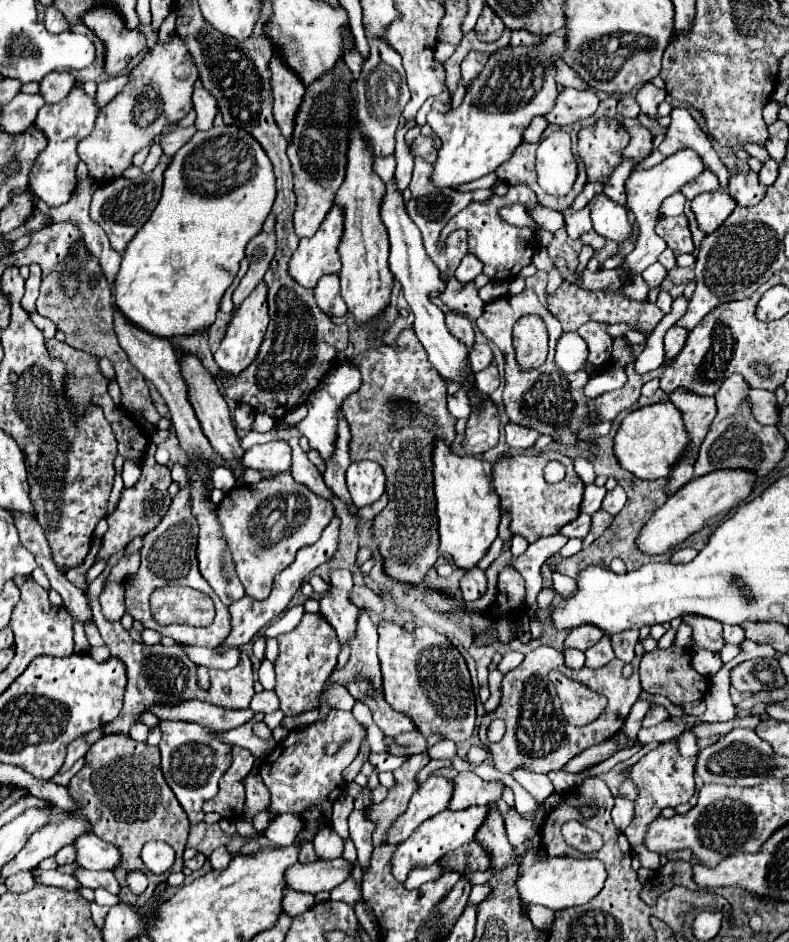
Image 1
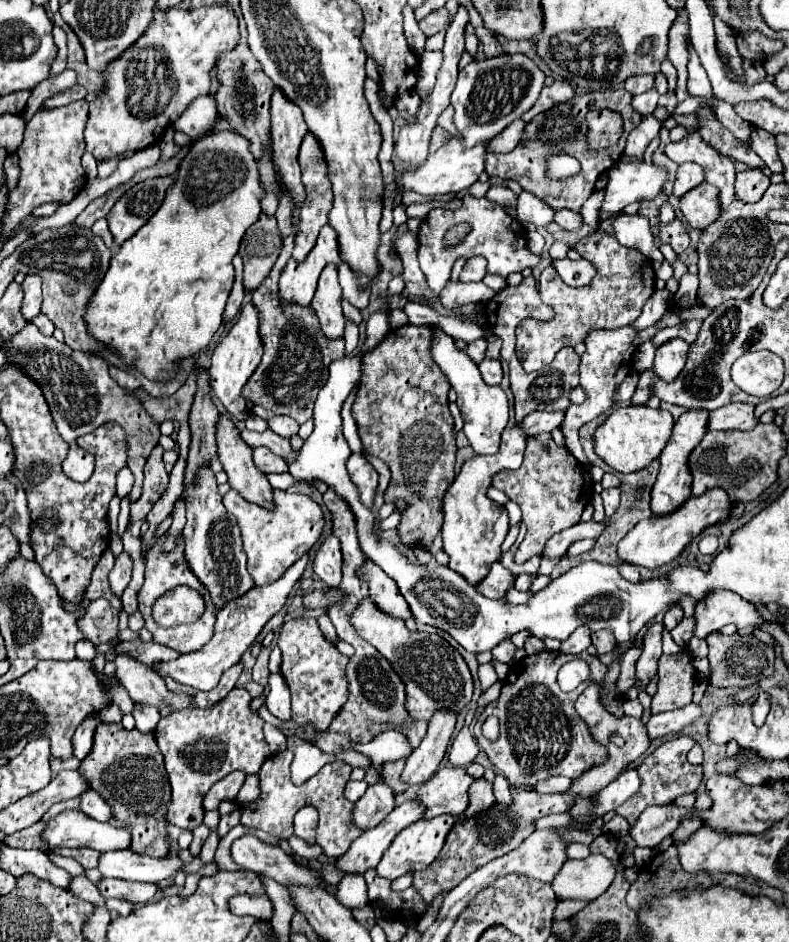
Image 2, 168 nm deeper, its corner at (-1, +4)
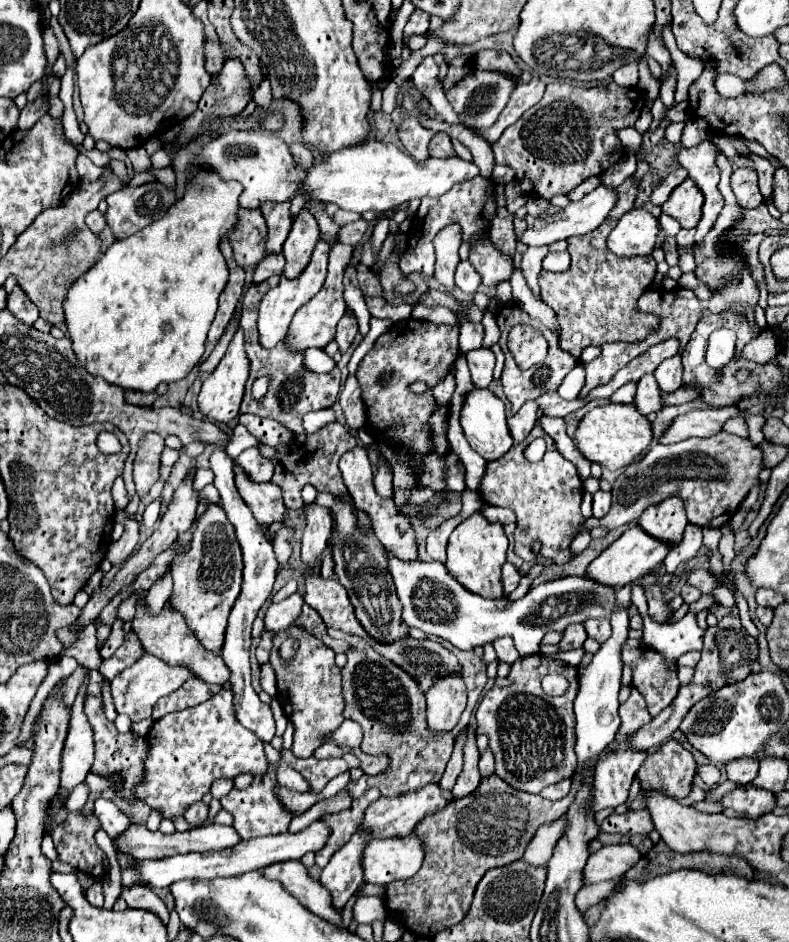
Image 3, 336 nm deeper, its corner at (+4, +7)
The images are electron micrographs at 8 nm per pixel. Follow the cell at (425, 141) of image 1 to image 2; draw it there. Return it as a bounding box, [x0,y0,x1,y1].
[429,127,451,153]

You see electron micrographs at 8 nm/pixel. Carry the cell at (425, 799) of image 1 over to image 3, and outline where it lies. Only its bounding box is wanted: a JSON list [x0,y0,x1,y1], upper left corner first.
[320,832,368,912]

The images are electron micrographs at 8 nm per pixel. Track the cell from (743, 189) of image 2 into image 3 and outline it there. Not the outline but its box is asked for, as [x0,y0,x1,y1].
[732,168,762,208]

